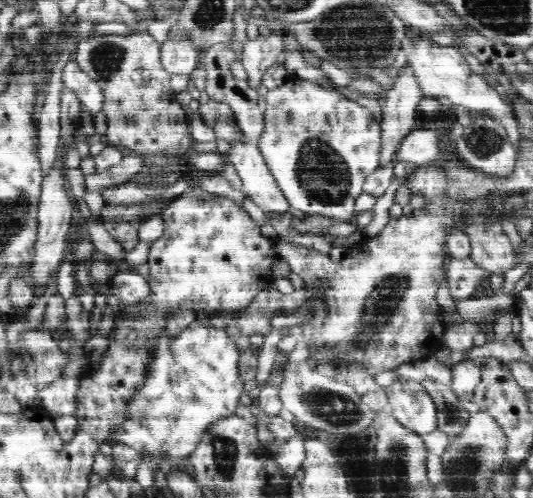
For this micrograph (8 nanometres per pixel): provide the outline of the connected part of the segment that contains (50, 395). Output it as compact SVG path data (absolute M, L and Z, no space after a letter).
M62 376L59 380L55 380L38 392L41 406L53 416L74 415L80 380L81 376L76 378Z

